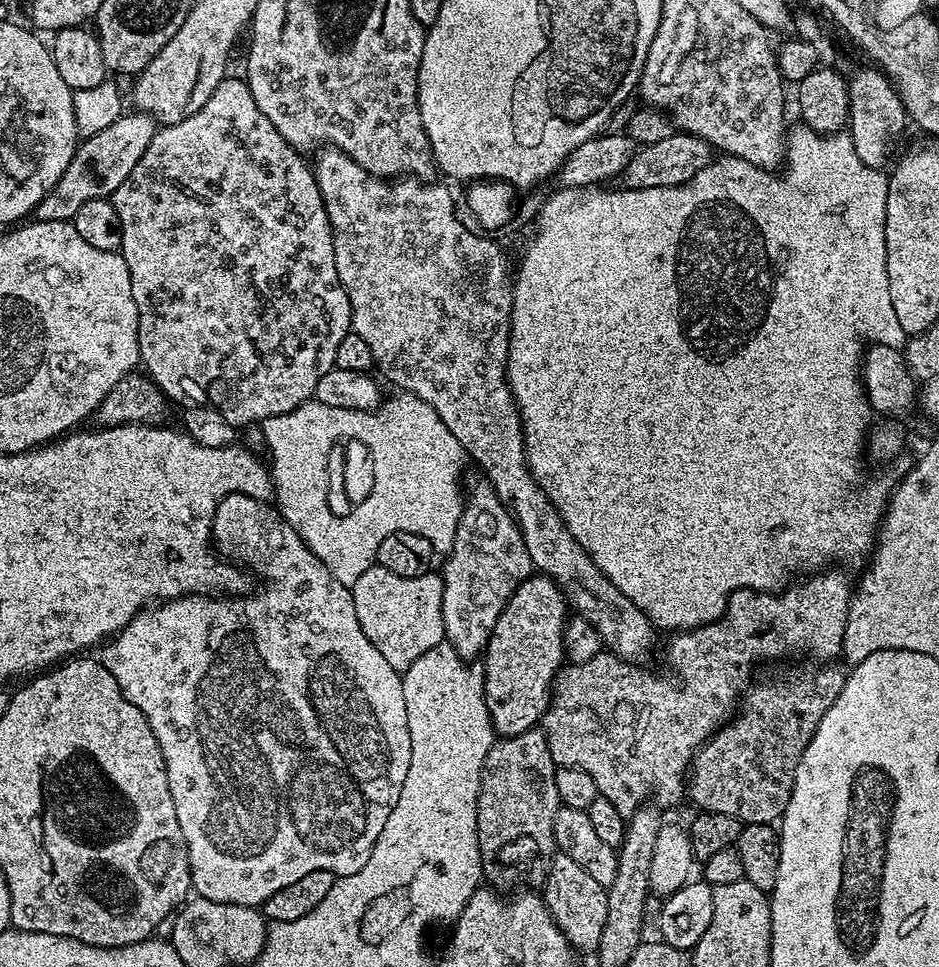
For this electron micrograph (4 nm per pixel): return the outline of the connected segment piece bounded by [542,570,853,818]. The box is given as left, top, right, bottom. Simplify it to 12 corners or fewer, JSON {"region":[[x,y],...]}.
{"region":[[844,572],[730,594],[671,684],[602,650],[542,731],[618,814],[686,796],[763,660],[844,651]]}

